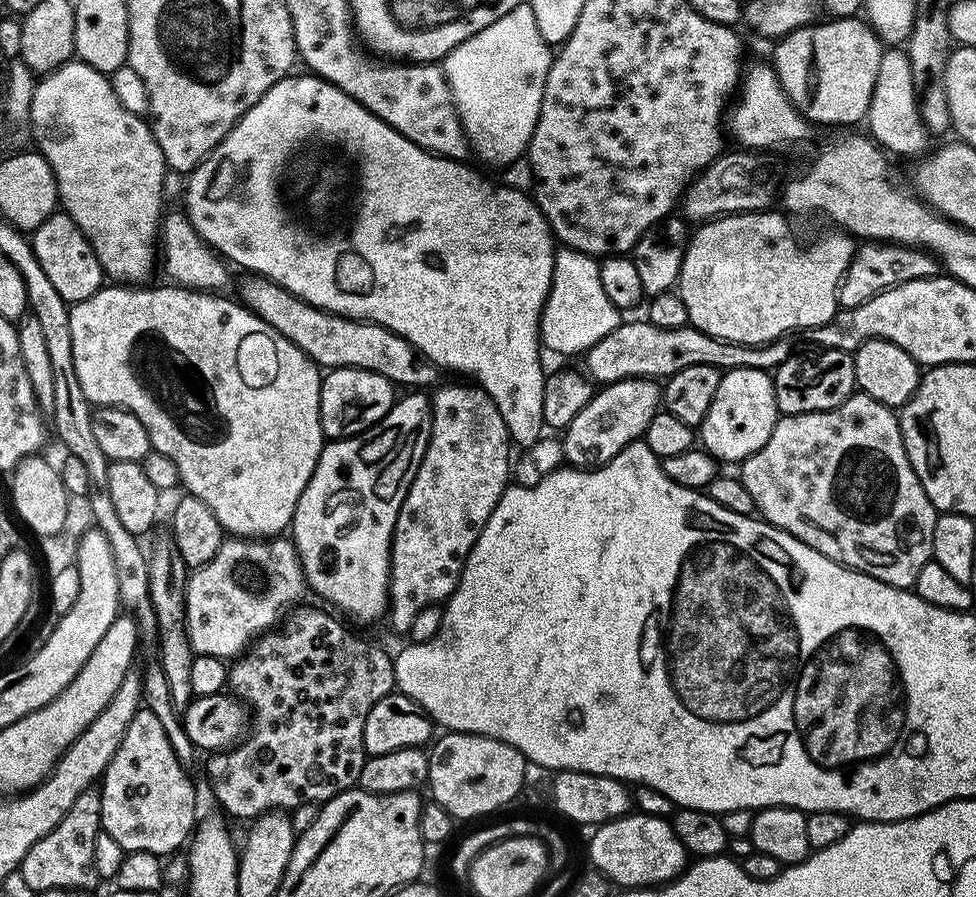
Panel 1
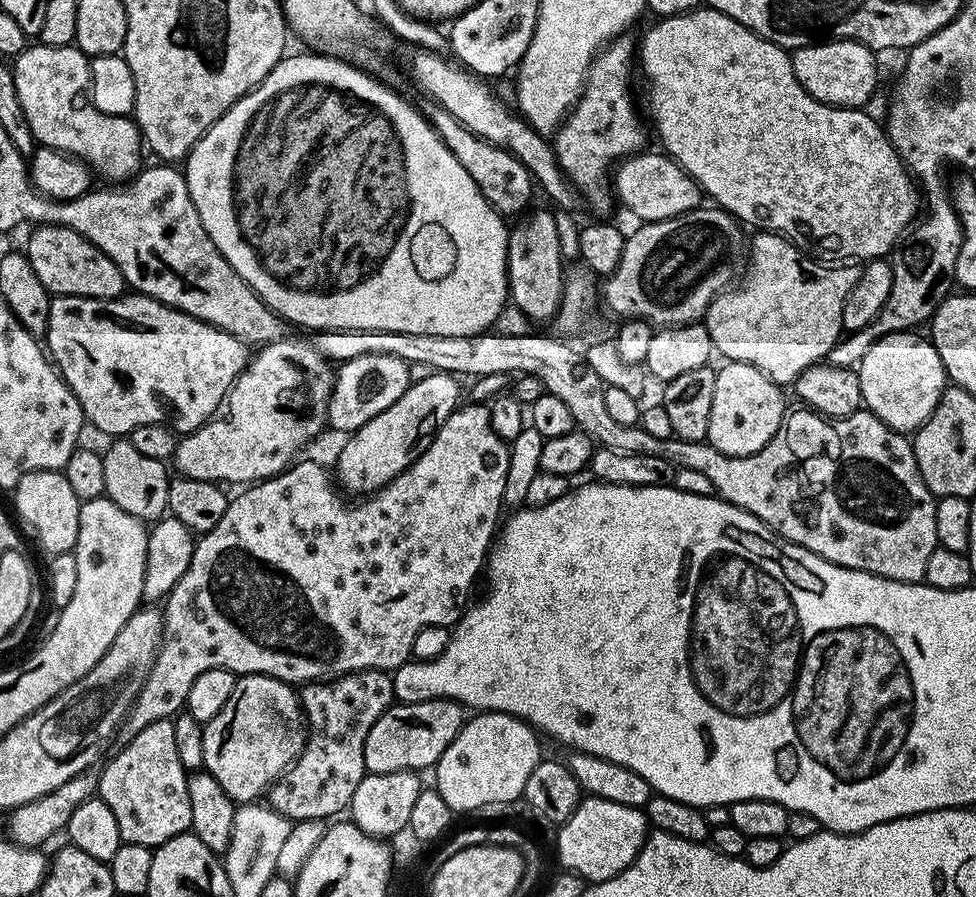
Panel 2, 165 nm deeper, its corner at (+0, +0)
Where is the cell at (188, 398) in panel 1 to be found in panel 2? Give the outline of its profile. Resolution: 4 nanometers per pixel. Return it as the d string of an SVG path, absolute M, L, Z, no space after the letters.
M139 294L113 296L110 300L56 296L48 311L46 352L67 382L68 389L78 398L85 421L105 432L108 438L127 437L138 426L147 424L164 424L177 434L197 432L223 405L233 382L250 359L249 345L238 338Z

